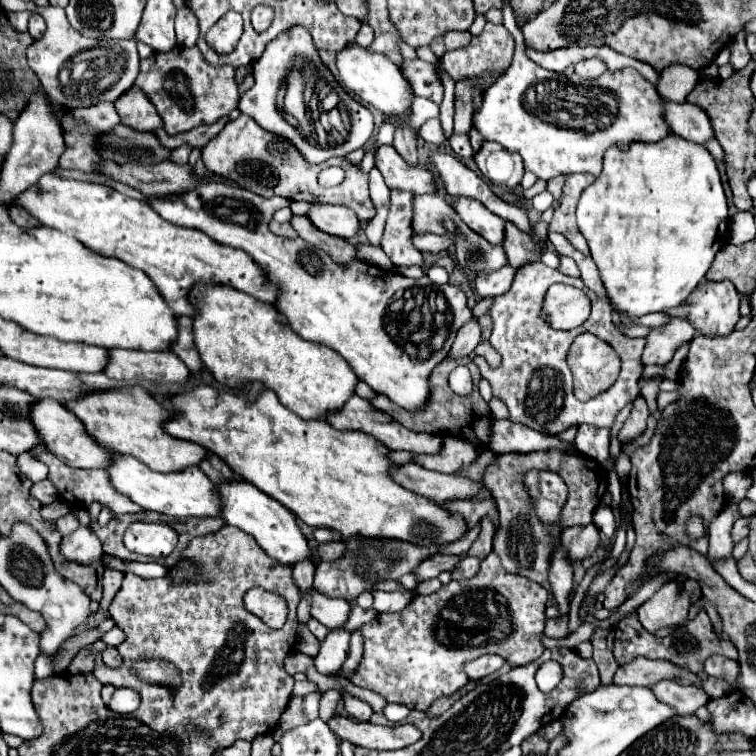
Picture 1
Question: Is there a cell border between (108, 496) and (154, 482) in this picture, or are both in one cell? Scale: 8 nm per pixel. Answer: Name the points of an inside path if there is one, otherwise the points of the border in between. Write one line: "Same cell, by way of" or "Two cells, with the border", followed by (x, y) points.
Two cells, with the border (107, 470), (114, 487), (120, 493), (126, 495), (126, 497), (132, 499), (134, 503), (141, 505), (146, 511)

